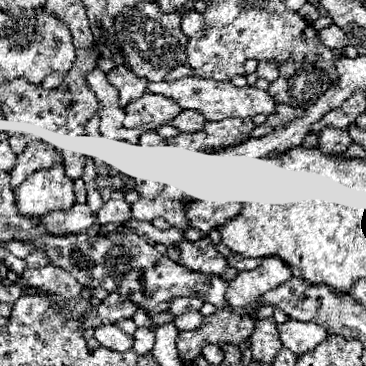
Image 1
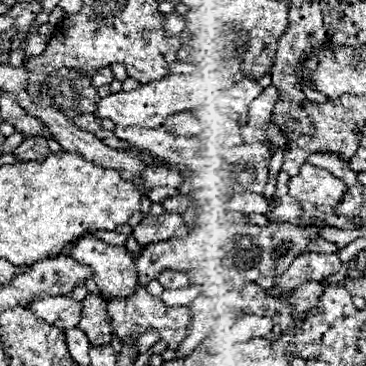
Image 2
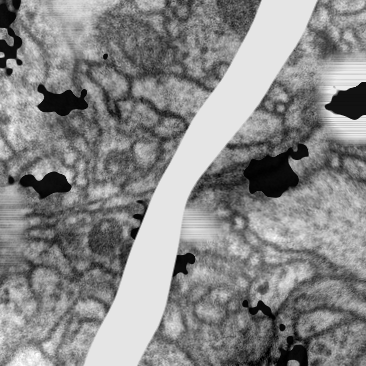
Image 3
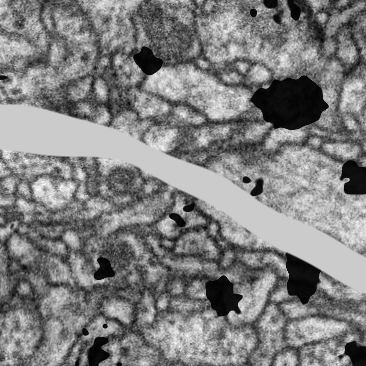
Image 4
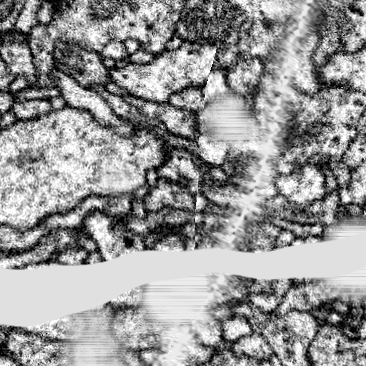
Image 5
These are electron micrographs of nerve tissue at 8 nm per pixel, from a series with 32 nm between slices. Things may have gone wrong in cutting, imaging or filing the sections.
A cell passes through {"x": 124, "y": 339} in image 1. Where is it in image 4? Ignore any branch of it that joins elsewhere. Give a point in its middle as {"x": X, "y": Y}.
{"x": 98, "y": 330}

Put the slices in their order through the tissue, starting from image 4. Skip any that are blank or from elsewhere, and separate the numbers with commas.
4, 5, 3, 2, 1

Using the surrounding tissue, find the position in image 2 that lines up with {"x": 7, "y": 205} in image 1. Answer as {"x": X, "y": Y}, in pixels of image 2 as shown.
{"x": 356, "y": 197}

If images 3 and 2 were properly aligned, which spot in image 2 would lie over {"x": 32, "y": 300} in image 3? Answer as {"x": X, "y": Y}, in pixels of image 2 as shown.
{"x": 317, "y": 316}

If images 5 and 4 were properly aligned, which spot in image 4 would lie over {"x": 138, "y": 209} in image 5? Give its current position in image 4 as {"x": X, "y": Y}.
{"x": 227, "y": 260}

